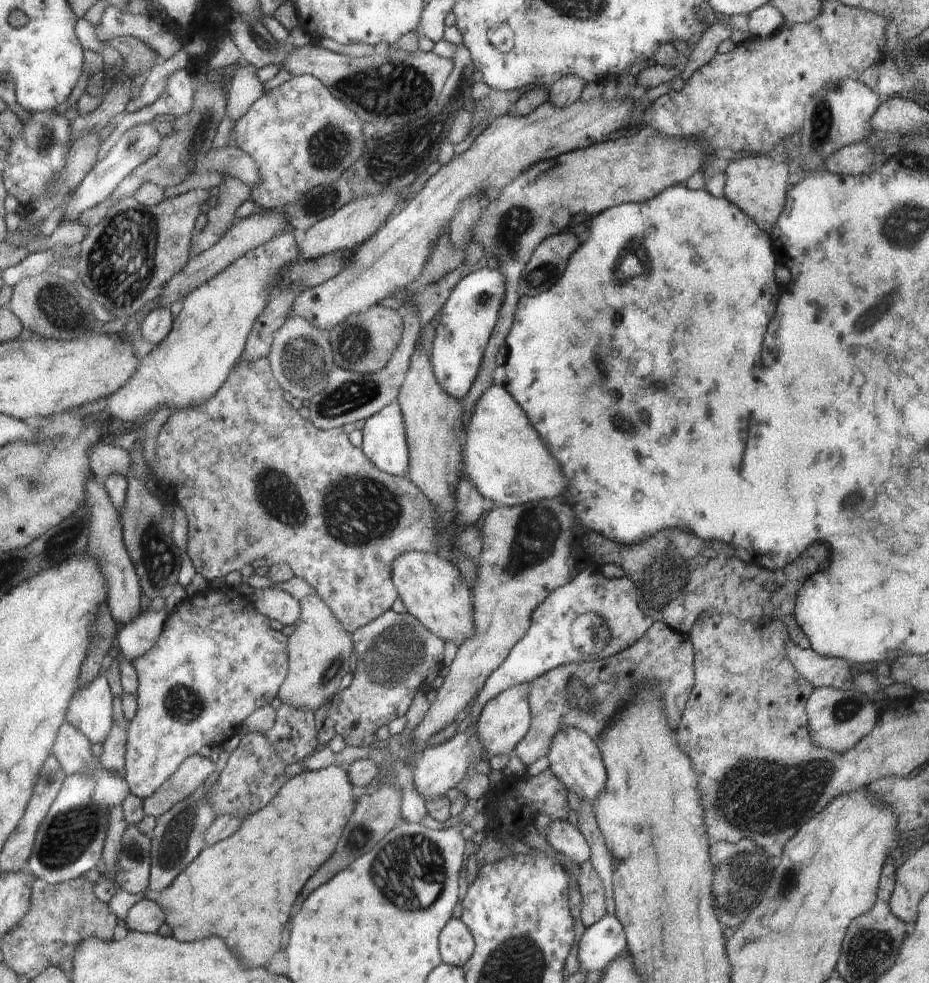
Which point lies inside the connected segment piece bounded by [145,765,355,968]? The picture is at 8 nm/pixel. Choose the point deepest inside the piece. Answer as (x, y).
(251, 879)

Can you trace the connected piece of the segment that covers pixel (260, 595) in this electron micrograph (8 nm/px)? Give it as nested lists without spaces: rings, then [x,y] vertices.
[[[279,588],[256,589],[251,601],[264,616],[278,620],[282,624],[298,622],[302,614],[302,605],[291,593]]]

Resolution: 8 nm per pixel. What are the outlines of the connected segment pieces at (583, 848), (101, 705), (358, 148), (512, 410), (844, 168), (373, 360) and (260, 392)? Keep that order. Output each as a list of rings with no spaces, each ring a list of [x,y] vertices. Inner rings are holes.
[[[568,819],[552,820],[546,826],[544,838],[546,838],[548,844],[556,852],[566,854],[566,856],[570,856],[572,860],[580,864],[588,861],[591,857],[591,850],[589,844],[586,842],[586,838],[584,838],[580,829],[574,826]]]
[[[103,672],[86,690],[76,693],[68,721],[86,734],[93,744],[105,744],[114,728],[115,697],[111,681]]]
[[[293,76],[290,80],[286,80],[284,84],[270,90],[264,90],[260,100],[254,104],[248,111],[248,114],[244,116],[243,120],[238,120],[235,130],[236,142],[240,148],[243,148],[256,160],[256,166],[260,170],[260,182],[256,186],[251,187],[251,199],[262,207],[265,211],[277,210],[279,208],[285,208],[290,203],[295,203],[297,200],[303,199],[315,189],[332,187],[334,182],[340,180],[345,170],[350,168],[352,164],[363,158],[365,149],[367,148],[367,140],[362,132],[362,126],[364,122],[360,122],[356,118],[356,114],[347,105],[344,104],[339,97],[336,97],[331,90],[321,80],[316,80],[315,76]]]
[[[492,385],[476,402],[465,428],[464,474],[486,500],[499,506],[516,507],[540,498],[566,500],[563,465],[556,460],[534,428],[523,407],[503,385]]]
[[[869,142],[850,144],[834,152],[826,160],[825,169],[840,175],[862,175],[862,172],[870,170],[870,162],[873,162],[875,150]]]
[[[376,305],[368,312],[351,316],[325,335],[332,347],[336,366],[360,374],[380,372],[387,367],[391,356],[402,342],[402,318],[394,310]]]
[[[260,358],[256,362],[244,362],[237,366],[231,378],[224,384],[224,388],[208,404],[202,404],[198,408],[180,408],[175,412],[160,434],[158,452],[160,452],[158,466],[153,468],[152,473],[158,476],[160,485],[168,487],[166,484],[170,484],[178,490],[180,504],[190,516],[188,555],[196,571],[208,581],[242,570],[248,564],[260,571],[280,563],[288,564],[298,578],[307,580],[308,584],[312,585],[314,593],[331,607],[340,624],[343,624],[348,632],[356,632],[368,622],[378,619],[396,602],[398,589],[395,587],[395,581],[392,580],[394,562],[404,555],[404,552],[420,551],[438,554],[440,546],[438,530],[436,530],[436,524],[439,523],[438,513],[432,501],[424,496],[423,489],[412,484],[407,476],[392,476],[385,473],[383,469],[376,468],[371,459],[366,454],[362,454],[360,447],[350,444],[342,427],[319,429],[310,420],[300,418],[298,412],[284,399],[283,387],[272,372],[271,362],[267,358]]]

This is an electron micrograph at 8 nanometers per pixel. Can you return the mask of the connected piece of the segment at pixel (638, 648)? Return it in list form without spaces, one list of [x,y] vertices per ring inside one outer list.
[[[655,621],[654,626],[650,628],[646,635],[643,636],[638,642],[634,643],[631,647],[626,648],[626,650],[620,651],[618,655],[610,656],[604,659],[592,659],[592,658],[580,658],[576,662],[570,662],[570,664],[564,664],[552,669],[550,672],[546,672],[542,676],[539,676],[538,679],[532,680],[531,683],[528,683],[528,700],[531,705],[531,728],[527,732],[526,738],[519,743],[519,746],[514,750],[514,754],[520,758],[520,760],[528,767],[530,764],[533,764],[538,758],[542,756],[547,756],[550,754],[551,743],[554,742],[554,738],[561,731],[566,730],[566,728],[578,728],[582,729],[584,732],[595,738],[600,734],[600,731],[603,731],[604,728],[608,726],[610,722],[614,722],[614,718],[619,714],[622,709],[627,706],[637,695],[644,695],[651,693],[657,698],[662,698],[662,708],[664,708],[664,714],[666,714],[668,726],[672,729],[676,729],[679,726],[680,716],[682,716],[682,710],[686,706],[686,702],[691,697],[691,691],[695,686],[695,649],[694,645],[691,643],[691,637],[688,634],[684,634],[674,629],[671,629],[664,621]]]

